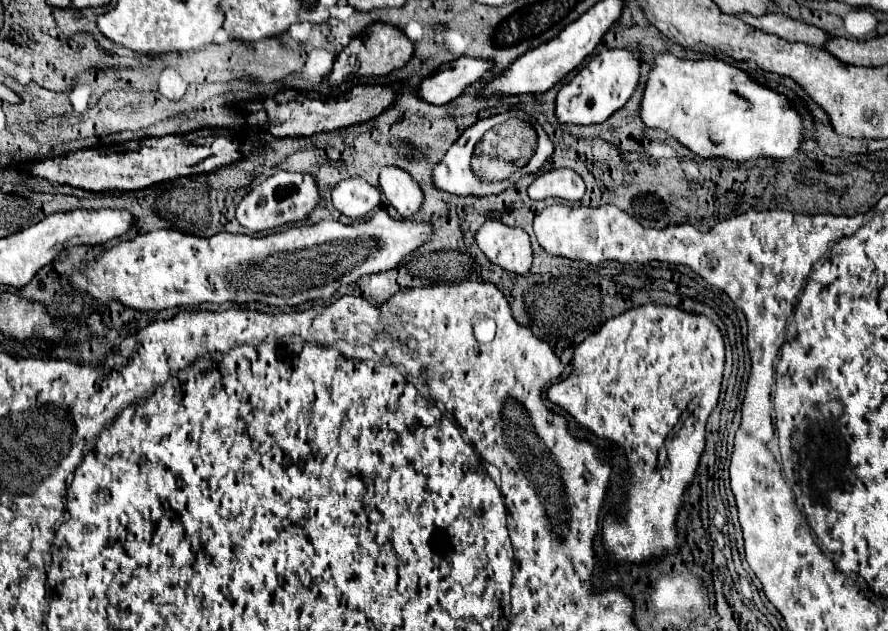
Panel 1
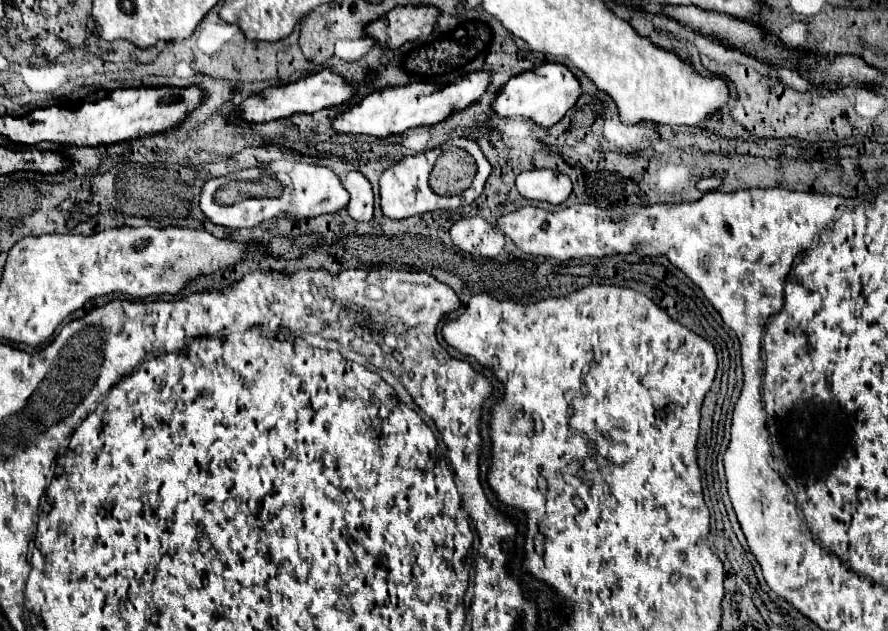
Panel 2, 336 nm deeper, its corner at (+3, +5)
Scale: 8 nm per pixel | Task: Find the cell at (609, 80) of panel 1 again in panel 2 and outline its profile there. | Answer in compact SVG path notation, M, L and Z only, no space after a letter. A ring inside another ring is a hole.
M548 62L542 64L534 70L528 70L516 78L512 78L504 90L500 92L500 96L494 102L494 112L500 116L508 116L508 118L530 118L540 126L554 126L556 122L560 122L568 110L572 110L578 102L578 98L582 96L582 86L578 82L578 78L560 62Z

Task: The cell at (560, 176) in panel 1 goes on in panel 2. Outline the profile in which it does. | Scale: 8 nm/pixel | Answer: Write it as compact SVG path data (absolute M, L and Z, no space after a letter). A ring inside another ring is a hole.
M530 170L518 174L516 188L528 200L560 204L570 196L572 182L568 176L552 170Z

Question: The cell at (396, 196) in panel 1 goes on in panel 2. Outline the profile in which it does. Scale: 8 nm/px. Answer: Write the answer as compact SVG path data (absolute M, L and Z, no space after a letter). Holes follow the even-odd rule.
M354 170L348 172L348 178L344 178L344 188L350 192L350 204L348 214L358 222L368 222L374 216L374 192L370 180Z

